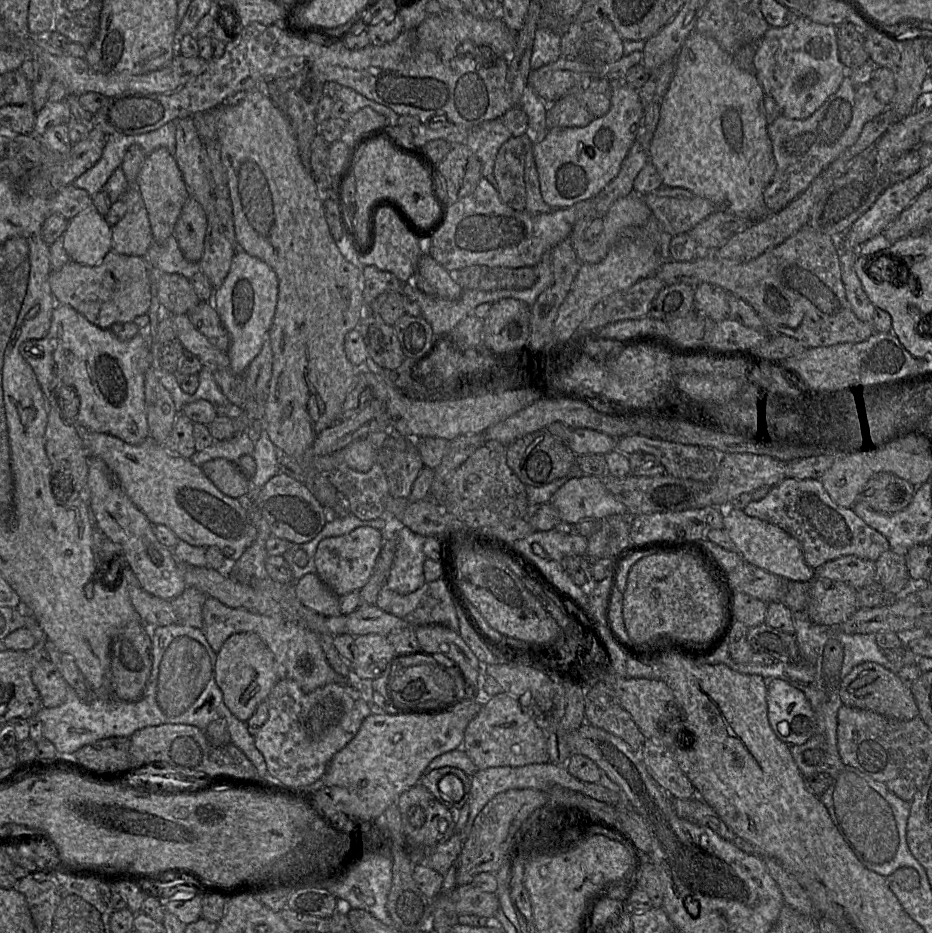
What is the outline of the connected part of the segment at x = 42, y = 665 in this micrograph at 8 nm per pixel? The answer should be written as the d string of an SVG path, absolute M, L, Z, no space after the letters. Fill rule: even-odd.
M42 657L33 668L32 681L44 708L56 708L64 703L68 684L47 657Z

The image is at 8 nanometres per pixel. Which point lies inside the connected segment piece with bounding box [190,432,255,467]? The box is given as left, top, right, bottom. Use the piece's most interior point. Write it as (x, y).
(240, 444)

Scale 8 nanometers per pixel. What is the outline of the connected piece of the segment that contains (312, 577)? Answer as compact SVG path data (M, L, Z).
M315 573L304 575L294 582L298 600L306 608L325 615L339 616L339 597Z

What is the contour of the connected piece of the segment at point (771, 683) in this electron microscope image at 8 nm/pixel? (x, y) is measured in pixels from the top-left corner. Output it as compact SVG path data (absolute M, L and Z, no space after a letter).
M767 680L767 718L774 734L788 745L801 745L815 732L815 715L802 691L787 681Z

